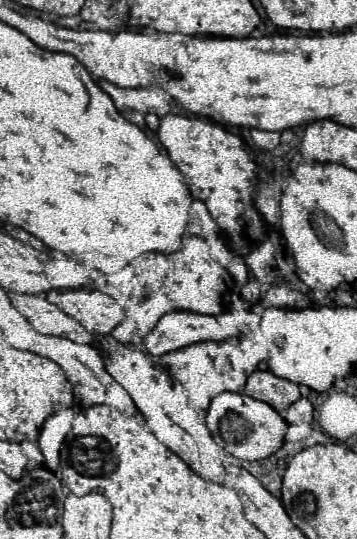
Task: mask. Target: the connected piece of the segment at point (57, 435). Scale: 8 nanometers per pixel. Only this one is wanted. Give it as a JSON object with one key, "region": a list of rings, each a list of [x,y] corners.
{"region":[[[65,408],[65,410],[49,416],[45,420],[45,424],[41,426],[37,444],[39,444],[39,450],[43,454],[45,468],[49,468],[53,472],[59,466],[59,448],[61,448],[63,438],[69,434],[69,428],[73,426],[73,418],[75,418],[75,412]]]}

